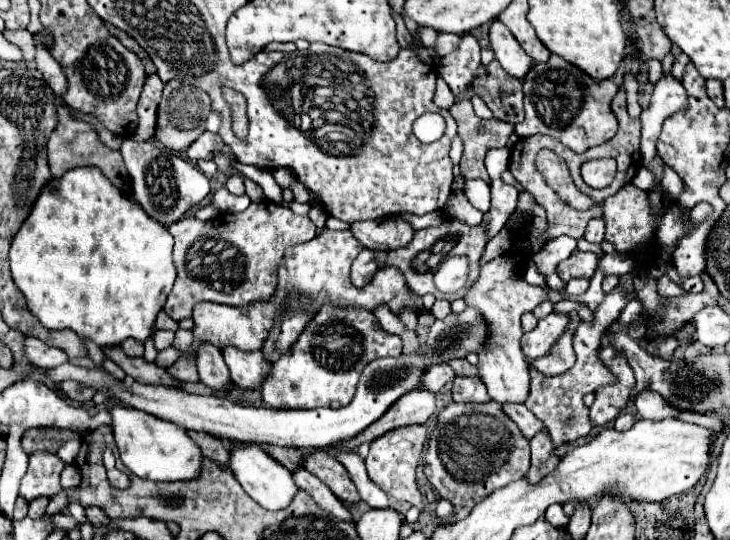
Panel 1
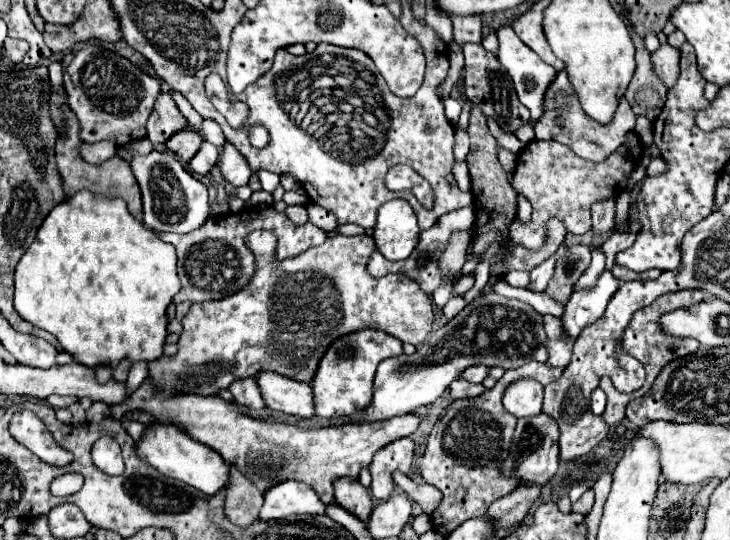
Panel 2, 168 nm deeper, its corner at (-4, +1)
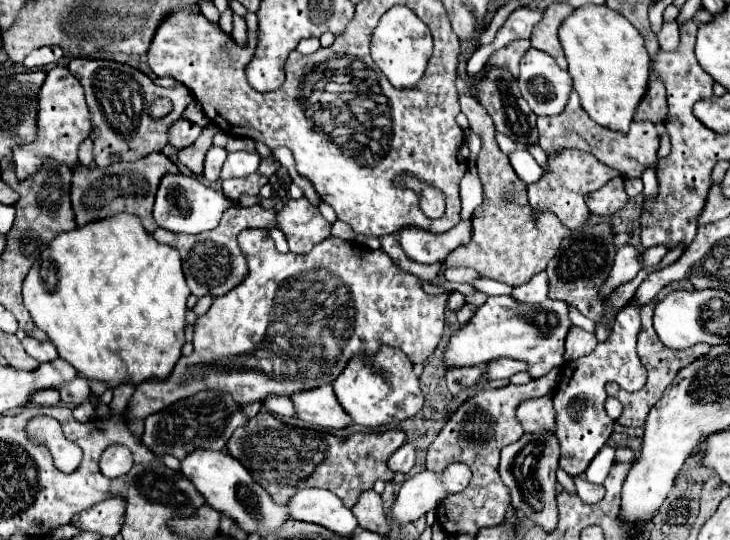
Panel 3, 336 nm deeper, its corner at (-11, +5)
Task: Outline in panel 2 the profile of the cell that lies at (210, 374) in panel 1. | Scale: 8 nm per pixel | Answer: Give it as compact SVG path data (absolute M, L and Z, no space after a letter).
M247 378L247 380L235 380L233 386L229 386L229 392L233 394L235 402L247 406L247 408L253 408L253 410L259 410L265 406L261 394L259 394L259 388L255 384L253 378Z

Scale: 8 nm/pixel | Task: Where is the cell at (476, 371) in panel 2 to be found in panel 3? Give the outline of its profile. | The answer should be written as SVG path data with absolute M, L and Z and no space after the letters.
M498 358L488 362L486 366L486 374L490 376L490 380L494 378L510 378L518 372L526 372L528 364L524 364L522 360L512 360L512 358Z

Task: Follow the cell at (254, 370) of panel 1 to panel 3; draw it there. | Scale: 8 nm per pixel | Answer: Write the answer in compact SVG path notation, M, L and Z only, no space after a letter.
M332 384L298 392L296 396L292 396L292 402L298 418L312 426L326 430L342 430L352 426L352 418L340 408L340 402L336 402Z

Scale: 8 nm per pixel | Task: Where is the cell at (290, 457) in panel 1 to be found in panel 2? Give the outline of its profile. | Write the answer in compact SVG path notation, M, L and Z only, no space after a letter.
M149 376L143 380L143 384L135 390L135 396L131 396L125 404L117 404L111 406L111 416L113 418L121 418L121 414L125 414L127 410L147 410L149 414L153 414L155 420L159 422L171 422L177 428L181 428L183 432L187 432L193 440L199 440L201 444L207 444L209 448L213 448L215 452L221 454L221 458L229 464L235 464L237 468L241 468L241 472L261 490L265 492L269 486L295 478L299 482L305 482L307 486L311 486L317 496L321 498L321 502L329 504L333 502L333 480L341 478L341 476L351 476L357 478L359 470L363 466L371 464L373 454L383 448L385 444L403 438L403 436L411 436L417 428L421 418L417 414L401 414L389 420L381 420L381 422L373 422L373 424L345 424L345 426L333 426L333 428L319 428L319 430L307 430L307 428L299 428L299 426L291 426L291 424L267 424L263 420L253 420L251 416L243 414L239 410L239 406L235 402L227 402L221 396L213 394L213 396L195 396L195 394L177 394L177 396L161 396L161 392L157 392L157 396L153 396L153 388L149 388Z

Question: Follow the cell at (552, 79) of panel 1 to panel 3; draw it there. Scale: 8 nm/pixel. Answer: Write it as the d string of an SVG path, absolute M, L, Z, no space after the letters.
M576 92L570 94L568 106L558 116L544 116L538 118L538 130L540 130L540 146L548 156L556 156L556 150L582 150L594 154L600 162L606 166L618 170L624 178L640 178L646 168L658 168L658 146L660 136L652 122L632 122L628 134L612 132L608 128L600 128L596 122L588 120L584 108L580 108Z

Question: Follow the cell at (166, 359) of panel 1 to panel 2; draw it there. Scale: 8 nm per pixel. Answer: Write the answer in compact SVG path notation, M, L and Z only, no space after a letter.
M251 232L245 238L247 246L255 254L257 270L241 292L227 296L217 302L199 302L193 304L189 314L183 318L183 334L177 342L177 354L161 356L161 360L149 362L149 374L153 382L169 396L177 392L195 392L195 394L217 394L221 388L227 388L233 380L255 376L259 370L275 370L283 376L289 376L299 382L309 382L317 370L317 362L323 356L325 348L337 336L349 334L361 328L375 328L387 334L397 336L401 342L419 346L433 324L431 298L419 288L415 280L409 280L405 274L388 274L383 278L371 278L365 272L365 264L375 250L371 236L333 236L327 238L321 246L309 248L299 256L285 258L277 262L273 258L275 236L271 232Z

